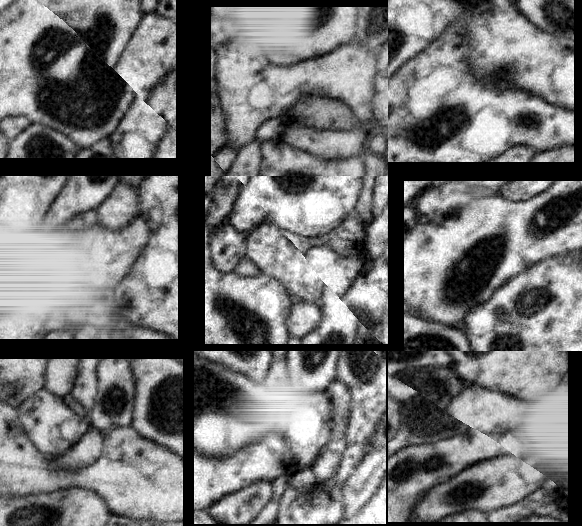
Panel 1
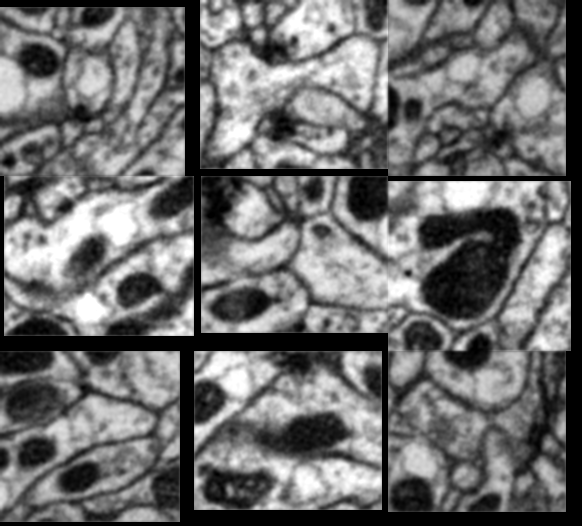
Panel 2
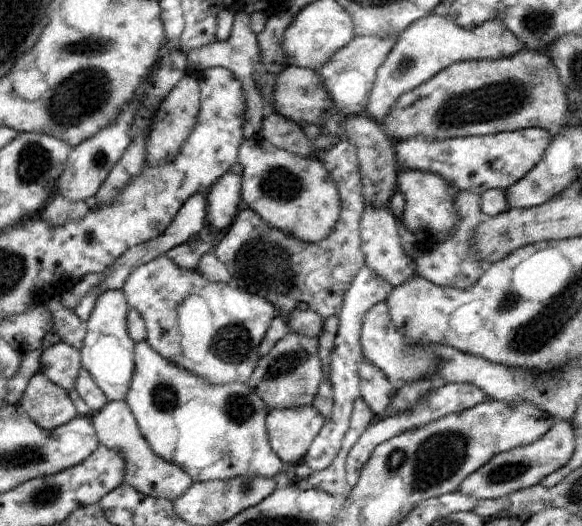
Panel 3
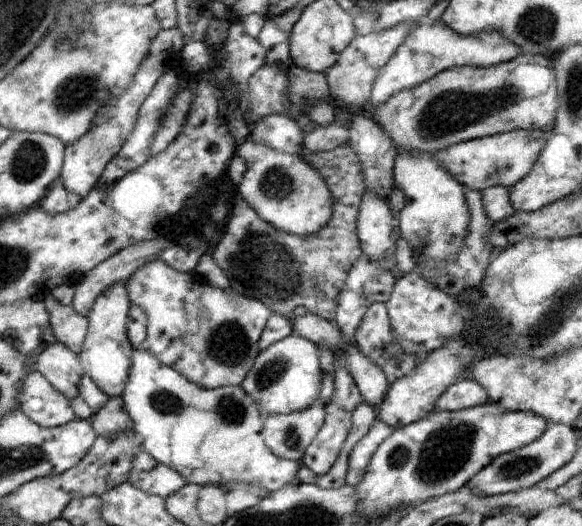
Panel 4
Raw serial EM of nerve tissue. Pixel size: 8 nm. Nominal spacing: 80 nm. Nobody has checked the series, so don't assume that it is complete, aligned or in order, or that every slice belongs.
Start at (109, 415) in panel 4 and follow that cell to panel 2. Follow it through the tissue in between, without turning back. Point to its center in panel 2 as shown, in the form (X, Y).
(340, 270)

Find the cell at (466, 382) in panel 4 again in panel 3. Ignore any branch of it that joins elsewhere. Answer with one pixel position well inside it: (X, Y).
(445, 400)

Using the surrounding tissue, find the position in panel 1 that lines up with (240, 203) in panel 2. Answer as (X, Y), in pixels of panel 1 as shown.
(40, 414)

